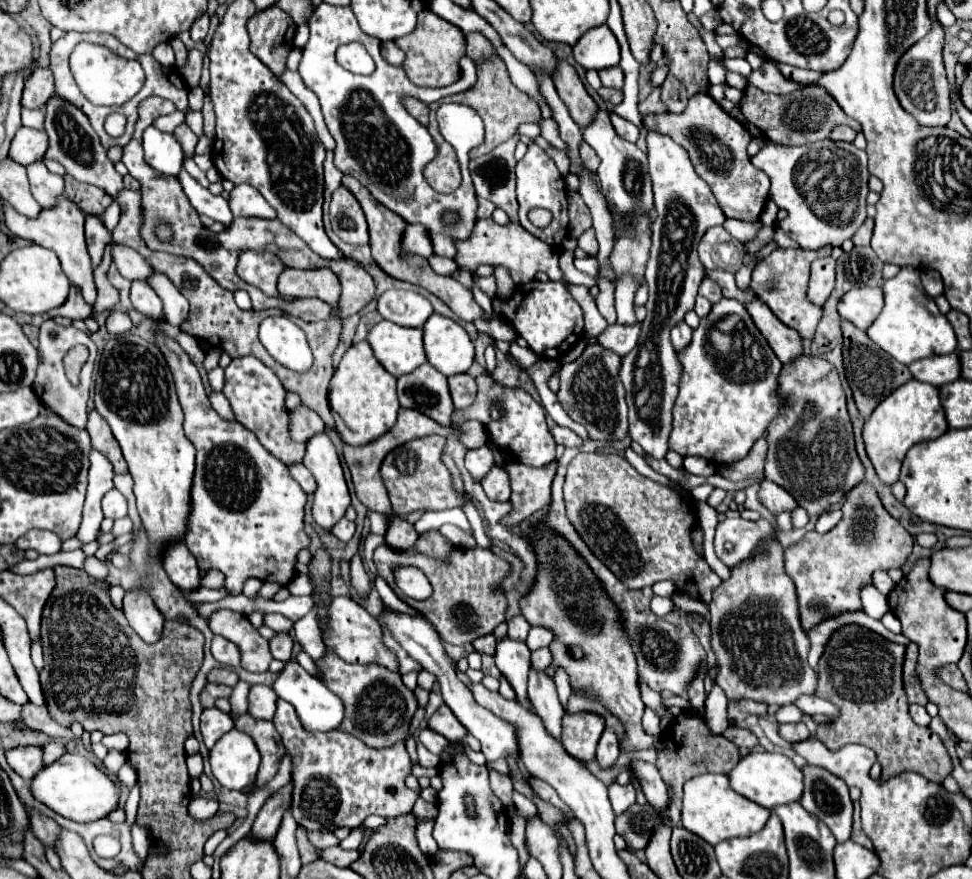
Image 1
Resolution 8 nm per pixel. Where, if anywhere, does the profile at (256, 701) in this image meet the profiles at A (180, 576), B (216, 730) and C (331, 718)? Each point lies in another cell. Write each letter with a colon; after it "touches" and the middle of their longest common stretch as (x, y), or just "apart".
A: apart
B: apart
C: touches (275, 692)

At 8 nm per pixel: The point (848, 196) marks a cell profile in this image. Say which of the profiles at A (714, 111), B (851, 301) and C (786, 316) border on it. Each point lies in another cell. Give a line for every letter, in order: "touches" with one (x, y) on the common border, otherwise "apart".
A: touches (765, 174)
B: apart
C: touches (818, 248)

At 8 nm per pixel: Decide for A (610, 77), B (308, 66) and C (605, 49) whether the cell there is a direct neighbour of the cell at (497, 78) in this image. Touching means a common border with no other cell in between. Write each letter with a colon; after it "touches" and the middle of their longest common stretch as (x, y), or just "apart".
A: apart
B: touches (462, 90)
C: apart

